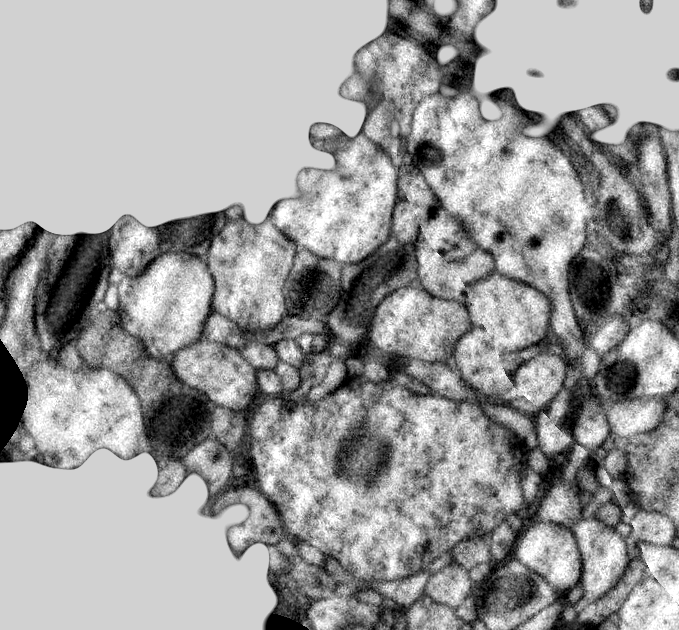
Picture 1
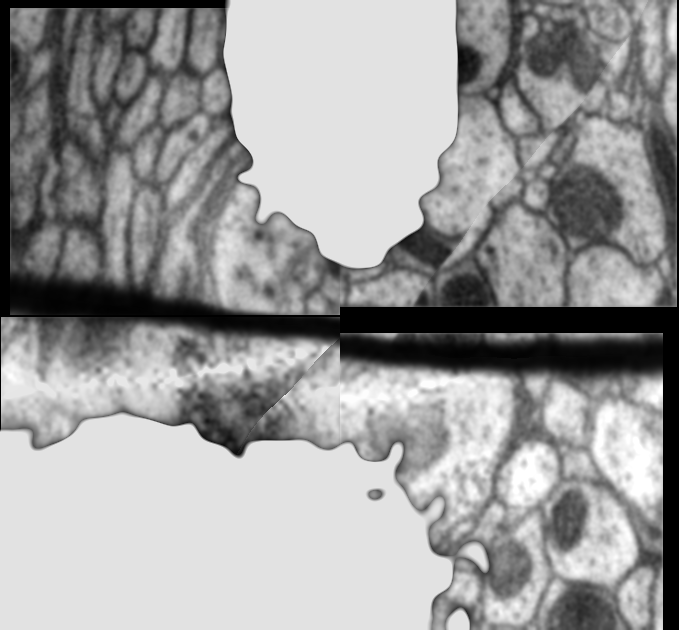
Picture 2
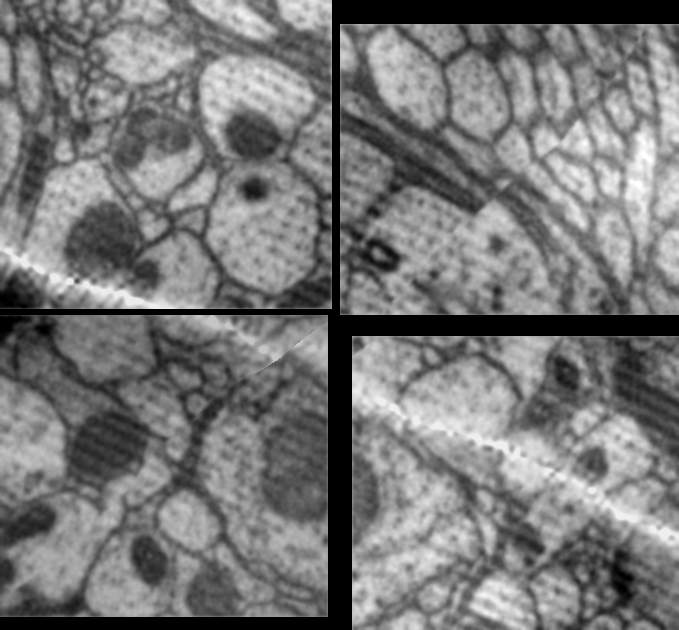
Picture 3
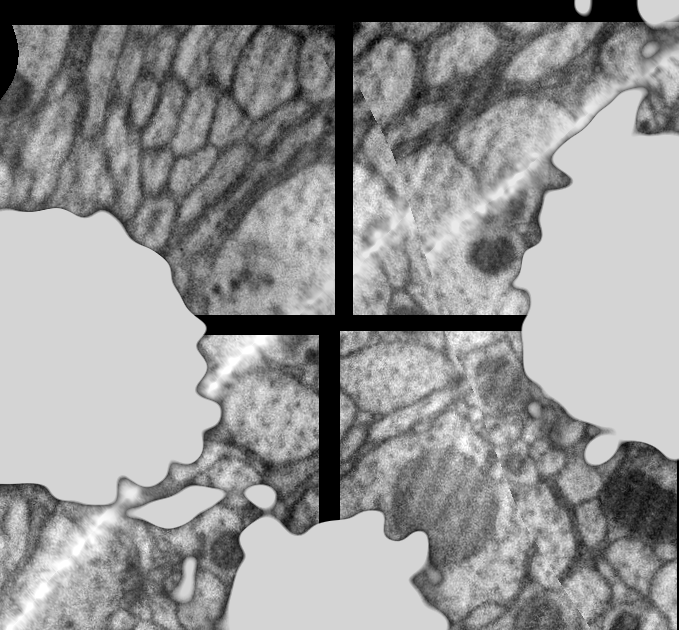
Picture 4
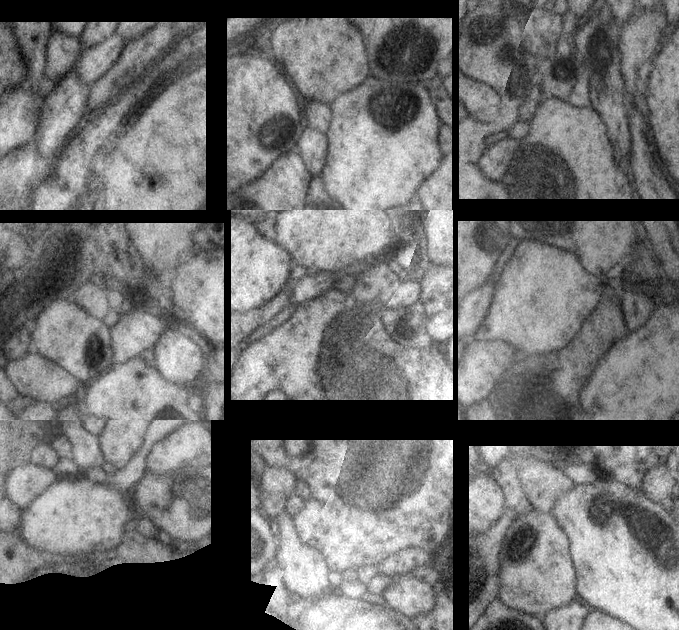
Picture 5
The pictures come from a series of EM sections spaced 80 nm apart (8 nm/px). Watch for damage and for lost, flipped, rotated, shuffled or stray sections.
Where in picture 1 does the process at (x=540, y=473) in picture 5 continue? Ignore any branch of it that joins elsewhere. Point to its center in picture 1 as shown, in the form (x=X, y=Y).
(x=209, y=465)

